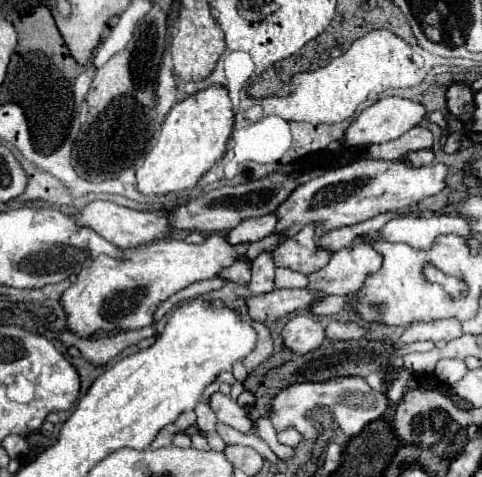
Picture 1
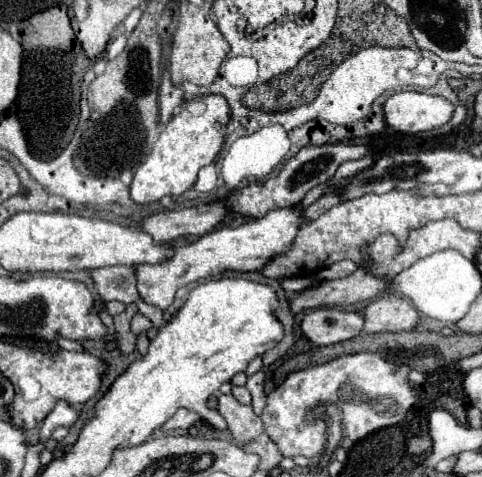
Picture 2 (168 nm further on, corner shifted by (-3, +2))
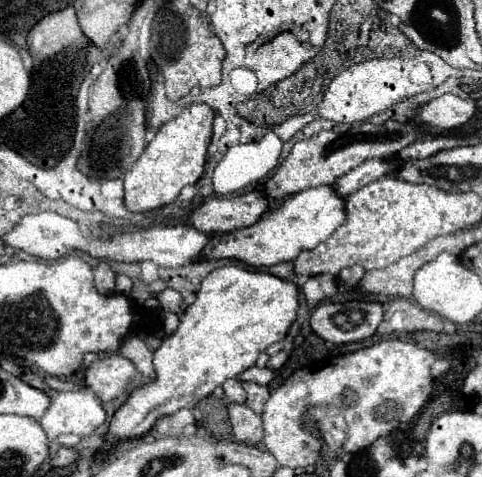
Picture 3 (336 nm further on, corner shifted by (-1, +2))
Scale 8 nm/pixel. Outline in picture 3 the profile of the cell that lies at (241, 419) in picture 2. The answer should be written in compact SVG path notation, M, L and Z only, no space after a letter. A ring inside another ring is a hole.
M228 404L232 432L238 442L258 444L262 440L262 418L246 404Z

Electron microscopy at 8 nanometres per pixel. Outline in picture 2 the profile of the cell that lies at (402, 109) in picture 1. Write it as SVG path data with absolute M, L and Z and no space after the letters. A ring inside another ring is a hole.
M398 92L384 104L386 122L390 128L404 134L428 132L444 126L452 114L454 104L442 96L422 92Z

